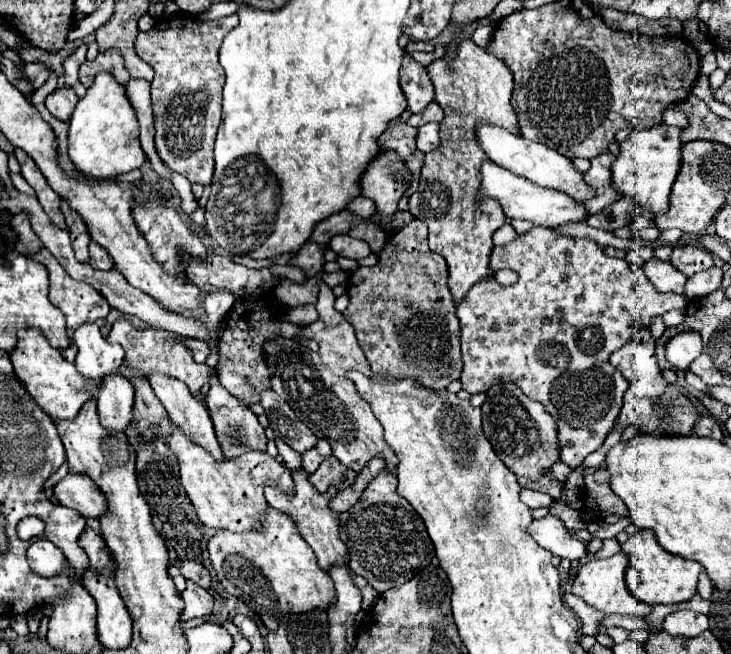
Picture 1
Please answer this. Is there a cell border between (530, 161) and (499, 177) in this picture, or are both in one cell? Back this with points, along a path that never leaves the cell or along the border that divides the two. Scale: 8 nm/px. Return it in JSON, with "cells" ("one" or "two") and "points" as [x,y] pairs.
{"cells":"two","points":[[487,159],[497,164],[497,166],[506,168],[517,176],[527,178],[527,180],[539,186],[570,194],[571,198],[581,203]]}

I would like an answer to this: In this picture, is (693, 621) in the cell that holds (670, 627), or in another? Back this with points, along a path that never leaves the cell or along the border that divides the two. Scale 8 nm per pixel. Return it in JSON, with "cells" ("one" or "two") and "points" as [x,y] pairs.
{"cells":"one","points":[[681,620]]}

